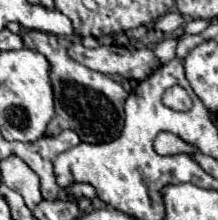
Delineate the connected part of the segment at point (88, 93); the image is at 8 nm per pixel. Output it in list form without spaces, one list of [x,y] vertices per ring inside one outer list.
[[[28,30],[24,34],[28,48],[42,52],[52,64],[52,84],[54,84],[54,104],[56,114],[46,128],[46,136],[58,136],[62,130],[74,130],[82,142],[102,144],[116,140],[124,128],[124,102],[128,92],[106,74],[90,70],[68,56],[70,40],[38,30]]]

